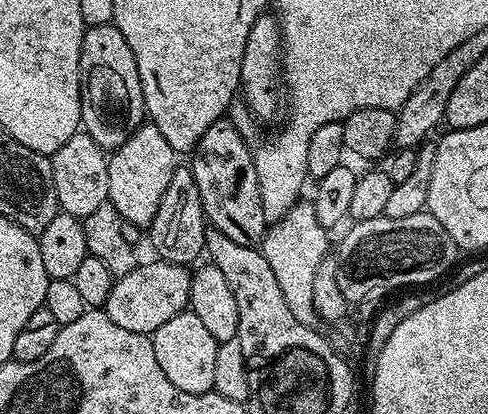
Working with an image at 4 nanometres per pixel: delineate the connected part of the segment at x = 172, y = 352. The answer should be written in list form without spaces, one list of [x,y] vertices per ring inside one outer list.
[[[187,308],[182,313],[172,316],[172,320],[160,324],[152,336],[152,348],[156,348],[156,361],[159,362],[164,376],[180,388],[180,392],[209,394],[213,391],[216,380],[216,352],[218,341],[206,331],[200,316]]]

